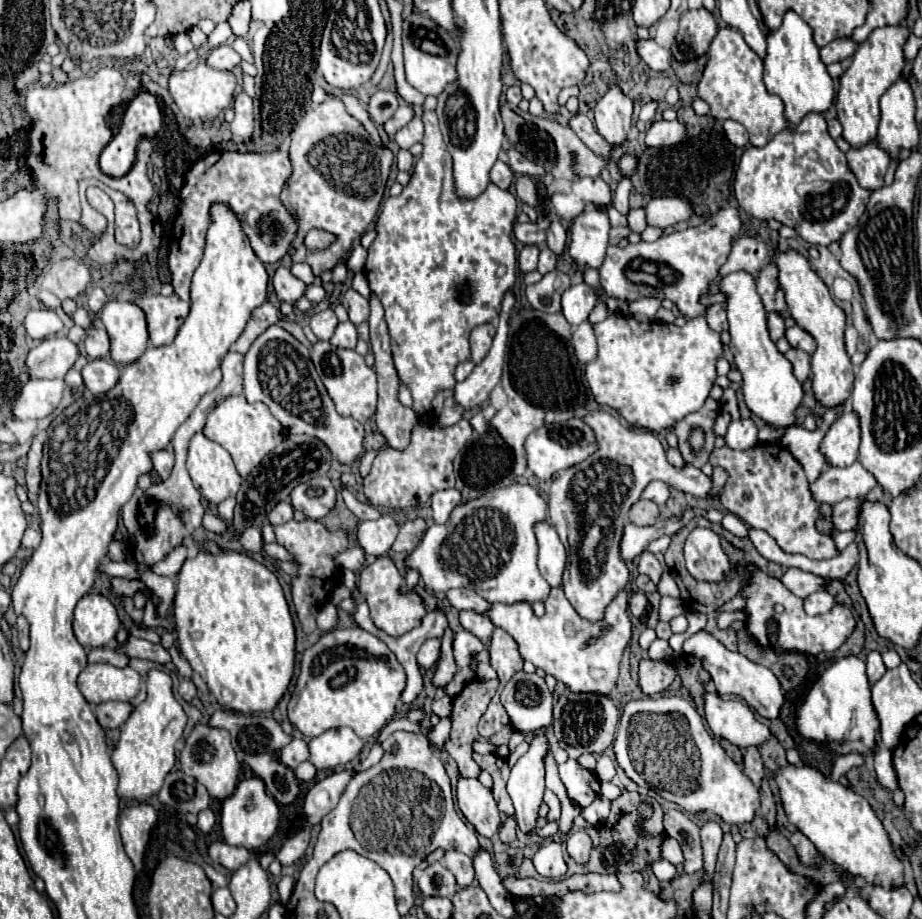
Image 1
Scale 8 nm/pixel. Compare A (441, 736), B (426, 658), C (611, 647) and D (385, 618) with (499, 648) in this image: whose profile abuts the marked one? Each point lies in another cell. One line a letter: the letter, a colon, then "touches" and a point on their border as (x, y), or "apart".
A: apart
B: apart
C: touches (512, 639)
D: apart

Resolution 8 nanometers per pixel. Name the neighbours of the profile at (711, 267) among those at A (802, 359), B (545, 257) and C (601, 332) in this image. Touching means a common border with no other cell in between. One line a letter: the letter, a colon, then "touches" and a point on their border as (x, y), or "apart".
A: apart
B: apart
C: touches (696, 316)

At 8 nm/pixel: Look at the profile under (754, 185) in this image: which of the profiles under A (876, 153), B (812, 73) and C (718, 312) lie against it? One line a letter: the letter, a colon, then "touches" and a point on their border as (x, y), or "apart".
A: touches (855, 175)
B: touches (802, 119)
C: apart

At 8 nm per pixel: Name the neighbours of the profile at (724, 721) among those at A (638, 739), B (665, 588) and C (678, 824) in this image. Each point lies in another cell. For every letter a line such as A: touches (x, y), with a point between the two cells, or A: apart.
A: touches (711, 733)
B: apart
C: apart

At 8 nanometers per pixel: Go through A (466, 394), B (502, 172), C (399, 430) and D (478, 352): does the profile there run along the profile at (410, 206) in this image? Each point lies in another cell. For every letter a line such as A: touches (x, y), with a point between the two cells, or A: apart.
A: touches (501, 301)
B: touches (498, 186)
C: touches (388, 335)
D: touches (470, 334)

